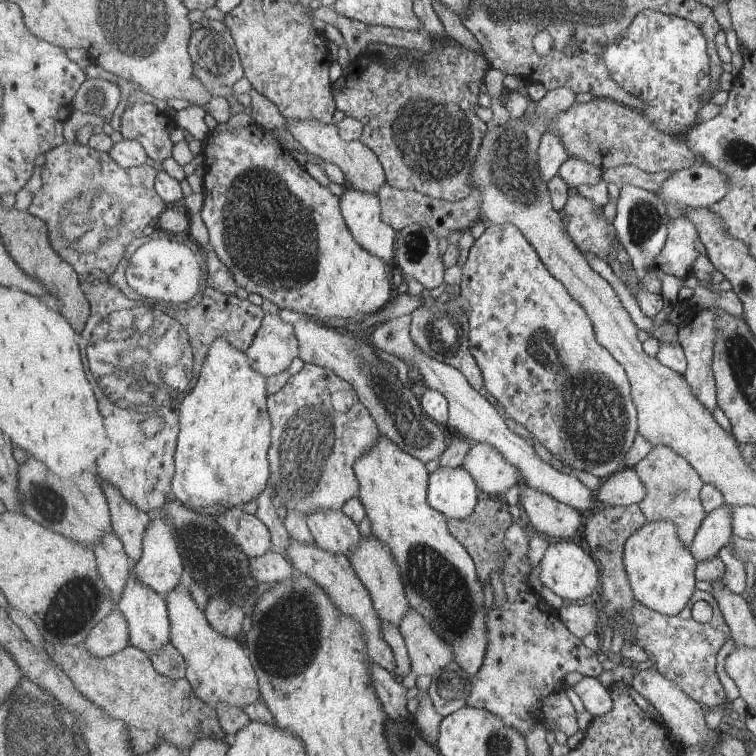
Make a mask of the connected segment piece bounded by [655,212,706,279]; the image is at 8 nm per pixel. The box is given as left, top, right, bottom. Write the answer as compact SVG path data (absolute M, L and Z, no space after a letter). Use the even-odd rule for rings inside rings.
M682 212L681 216L675 220L670 220L668 224L668 239L663 252L657 257L655 267L658 267L665 274L674 275L684 279L693 273L694 264L698 258L705 255L702 238L699 236L695 223Z

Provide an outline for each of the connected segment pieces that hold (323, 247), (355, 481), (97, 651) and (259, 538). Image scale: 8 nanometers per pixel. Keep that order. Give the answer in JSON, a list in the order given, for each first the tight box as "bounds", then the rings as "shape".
[{"bounds":[202,122,395,319],"shape":[[[254,122],[246,127],[234,127],[223,132],[212,131],[204,143],[203,153],[206,157],[203,176],[202,219],[207,225],[210,241],[219,255],[219,258],[232,270],[238,284],[248,293],[260,295],[265,300],[276,304],[279,309],[293,309],[300,313],[312,316],[315,319],[353,318],[357,314],[371,314],[381,310],[391,300],[391,292],[395,287],[389,280],[388,264],[379,256],[369,252],[358,240],[355,240],[349,225],[342,213],[340,197],[335,196],[326,186],[321,186],[291,152],[283,149],[275,136],[267,133],[261,125]]]},{"bounds":[268,363,381,516],"shape":[[[306,363],[304,367],[295,373],[289,382],[279,391],[273,393],[269,396],[268,407],[270,408],[270,417],[272,418],[273,426],[273,445],[269,452],[270,455],[270,484],[273,485],[277,490],[277,497],[274,499],[275,504],[283,504],[286,506],[287,510],[303,513],[308,516],[313,511],[319,511],[323,509],[342,509],[343,505],[354,496],[359,496],[360,482],[356,472],[354,471],[354,464],[366,455],[367,451],[370,451],[371,447],[374,447],[375,443],[378,443],[379,438],[381,438],[380,428],[374,419],[374,416],[369,412],[366,405],[360,399],[359,392],[355,390],[355,387],[343,377],[335,374],[331,369],[326,369],[325,367]]]},{"bounds":[85,609,130,657],"shape":[[[121,609],[104,618],[85,642],[89,654],[108,657],[130,645],[130,624]]]},{"bounds":[216,506,271,557],"shape":[[[230,506],[216,519],[248,557],[260,557],[271,550],[271,529],[256,514],[247,514],[241,506]]]}]

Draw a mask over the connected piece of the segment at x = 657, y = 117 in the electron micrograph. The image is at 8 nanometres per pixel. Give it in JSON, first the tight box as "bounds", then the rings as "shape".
{"bounds":[606,9,711,138],"shape":[[[647,9],[630,24],[625,36],[606,46],[606,63],[615,82],[646,104],[639,112],[650,120],[655,128],[685,138],[688,132],[699,124],[699,112],[704,105],[703,93],[711,84],[710,57],[706,48],[706,37],[699,25],[692,20]]]}

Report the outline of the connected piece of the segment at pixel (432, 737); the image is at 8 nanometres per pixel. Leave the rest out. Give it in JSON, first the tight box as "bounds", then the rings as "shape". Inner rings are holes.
{"bounds":[415,692,445,748],"shape":[[[429,692],[418,693],[417,699],[419,703],[415,718],[418,732],[425,736],[429,744],[437,748],[440,739],[440,726],[445,717],[435,708]]]}

